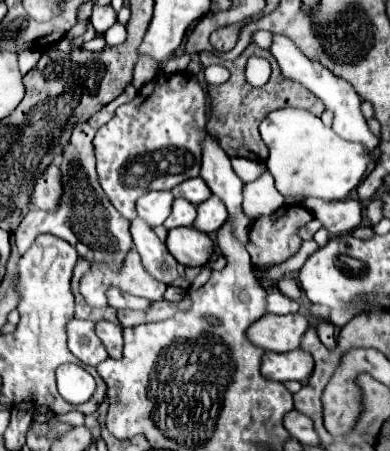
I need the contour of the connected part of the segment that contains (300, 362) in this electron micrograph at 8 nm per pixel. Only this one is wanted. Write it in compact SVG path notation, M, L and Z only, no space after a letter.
M303 348L285 352L285 354L265 352L261 360L261 374L277 382L287 382L287 380L305 382L311 376L313 366L315 366L313 356Z

